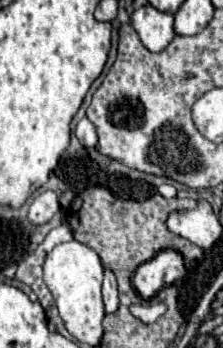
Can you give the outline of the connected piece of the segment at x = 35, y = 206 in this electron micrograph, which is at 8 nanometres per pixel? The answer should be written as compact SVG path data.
M46 190L42 194L38 194L34 198L34 202L30 204L30 212L28 212L28 220L36 226L42 226L46 224L56 212L60 210L60 204L58 204L58 196L52 192L52 190Z

